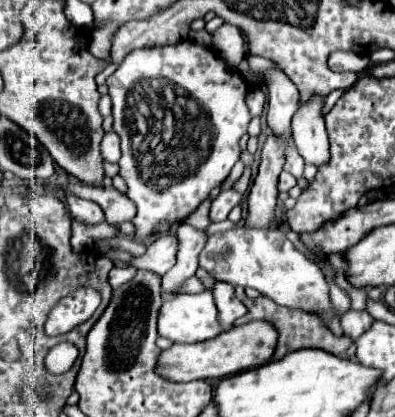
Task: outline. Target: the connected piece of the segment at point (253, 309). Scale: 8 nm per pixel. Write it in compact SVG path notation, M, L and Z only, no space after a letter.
M259 297L259 299L245 299L243 301L247 307L249 307L249 313L245 315L245 317L241 317L241 319L237 319L237 323L235 325L243 325L243 323L249 323L249 321L267 321L267 323L271 323L273 327L275 327L275 331L277 331L277 347L275 347L275 359L281 359L281 357L285 357L289 351L297 351L297 349L307 349L307 347L311 347L311 349L323 349L323 351L327 351L327 353L333 353L333 355L341 355L341 353L345 353L347 349L349 349L349 345L351 345L351 339L349 337L335 337L323 323L321 323L321 319L317 319L315 315L309 315L309 313L305 313L305 311L289 311L287 307L281 307L281 305L277 305L277 303L273 303L271 299L265 299L265 297Z

